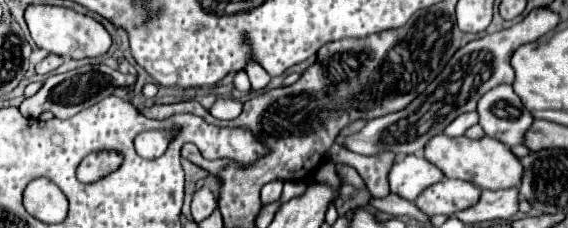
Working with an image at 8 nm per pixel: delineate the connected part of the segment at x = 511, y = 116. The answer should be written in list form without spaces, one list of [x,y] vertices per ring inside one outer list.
[[[496,86],[478,100],[476,108],[480,126],[486,136],[500,140],[506,146],[524,142],[524,132],[534,122],[532,114],[524,108],[512,86]]]

